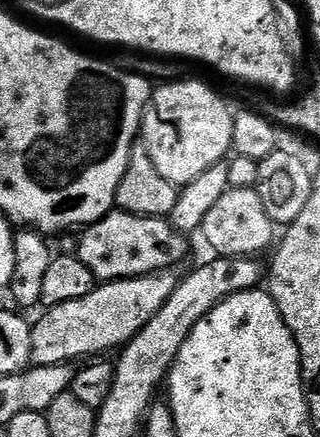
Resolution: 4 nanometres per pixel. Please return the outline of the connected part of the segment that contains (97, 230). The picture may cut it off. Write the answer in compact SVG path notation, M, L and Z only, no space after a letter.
M116 209L80 233L83 235L79 238L77 256L81 264L85 264L85 268L93 272L96 280L103 282L115 282L119 278L144 278L146 274L156 274L159 270L178 267L178 262L187 254L187 242L169 223L167 218L146 218Z

